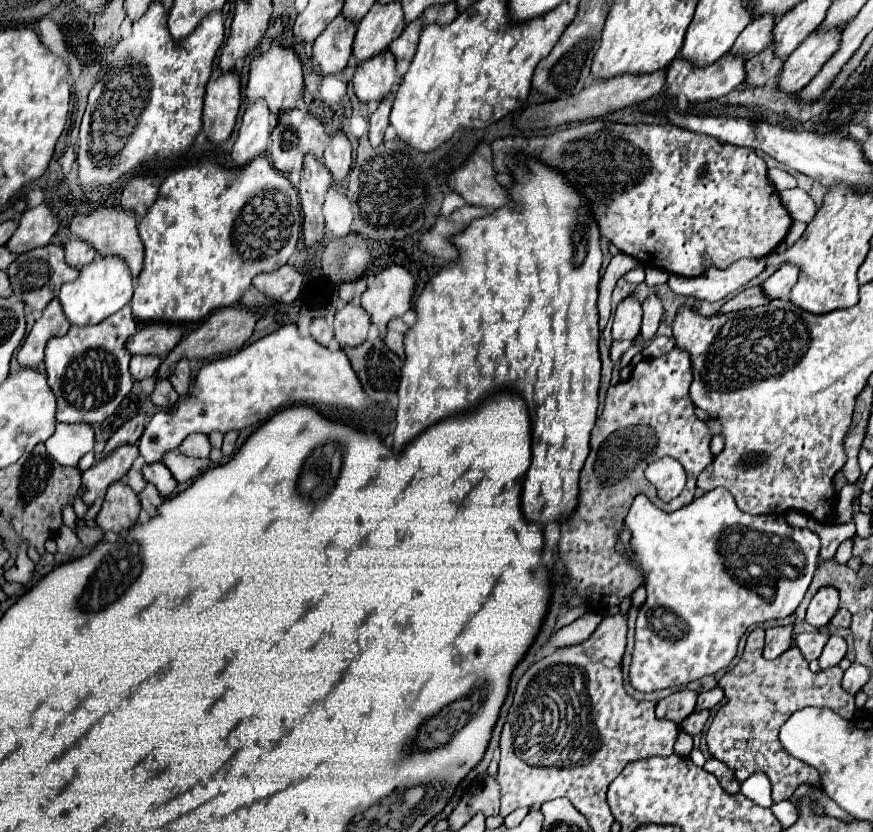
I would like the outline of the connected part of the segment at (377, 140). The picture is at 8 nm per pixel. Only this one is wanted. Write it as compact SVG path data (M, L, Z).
M382 101L378 105L378 109L372 113L370 117L370 131L368 131L368 139L372 147L378 147L382 143L384 131L388 127L388 115L390 115L390 101Z

